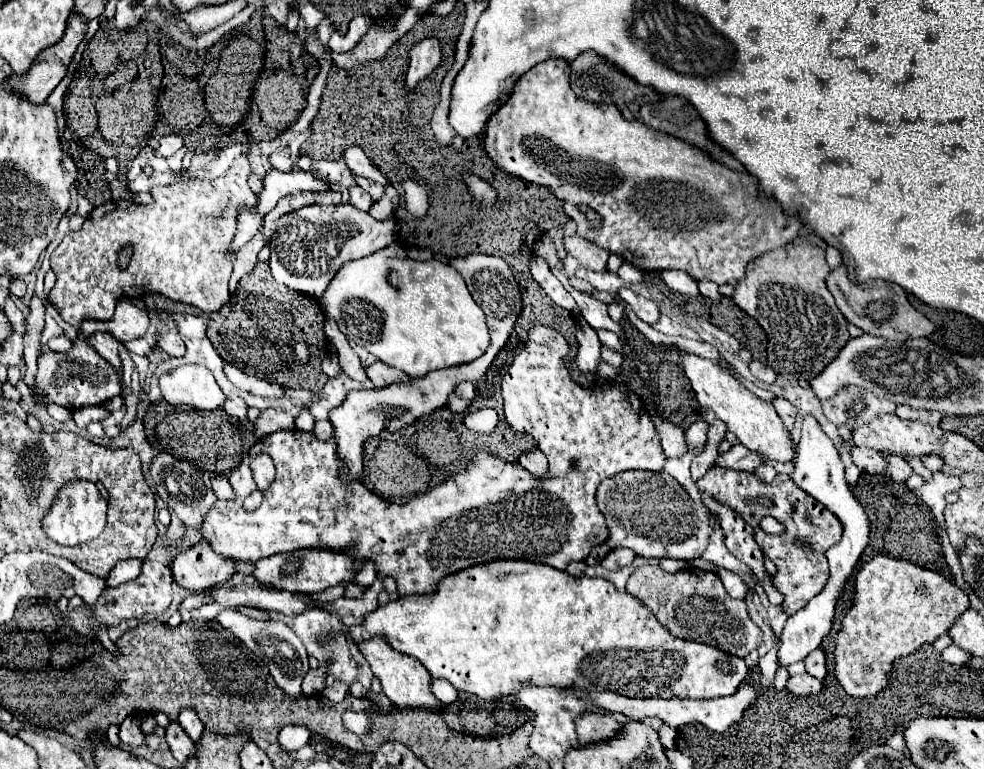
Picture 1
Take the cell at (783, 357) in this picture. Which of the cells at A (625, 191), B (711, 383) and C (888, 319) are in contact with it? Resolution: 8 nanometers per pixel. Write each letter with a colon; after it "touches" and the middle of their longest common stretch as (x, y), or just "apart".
A: touches (761, 256)
B: apart
C: touches (834, 297)

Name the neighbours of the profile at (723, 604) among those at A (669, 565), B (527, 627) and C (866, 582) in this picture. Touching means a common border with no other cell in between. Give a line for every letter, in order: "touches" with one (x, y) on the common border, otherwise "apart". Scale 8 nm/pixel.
A: touches (672, 572)
B: touches (677, 636)
C: apart

